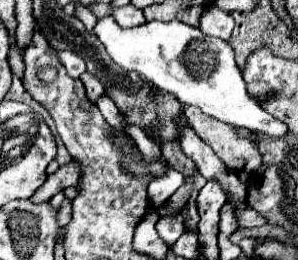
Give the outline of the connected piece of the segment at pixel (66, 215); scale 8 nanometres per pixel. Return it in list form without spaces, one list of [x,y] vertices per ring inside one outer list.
[[[65,199],[65,201],[63,201],[63,205],[61,205],[61,207],[59,207],[59,211],[57,211],[57,225],[59,225],[57,239],[59,239],[59,235],[61,235],[61,229],[63,229],[69,221],[71,221],[71,201],[69,201],[69,199]]]

